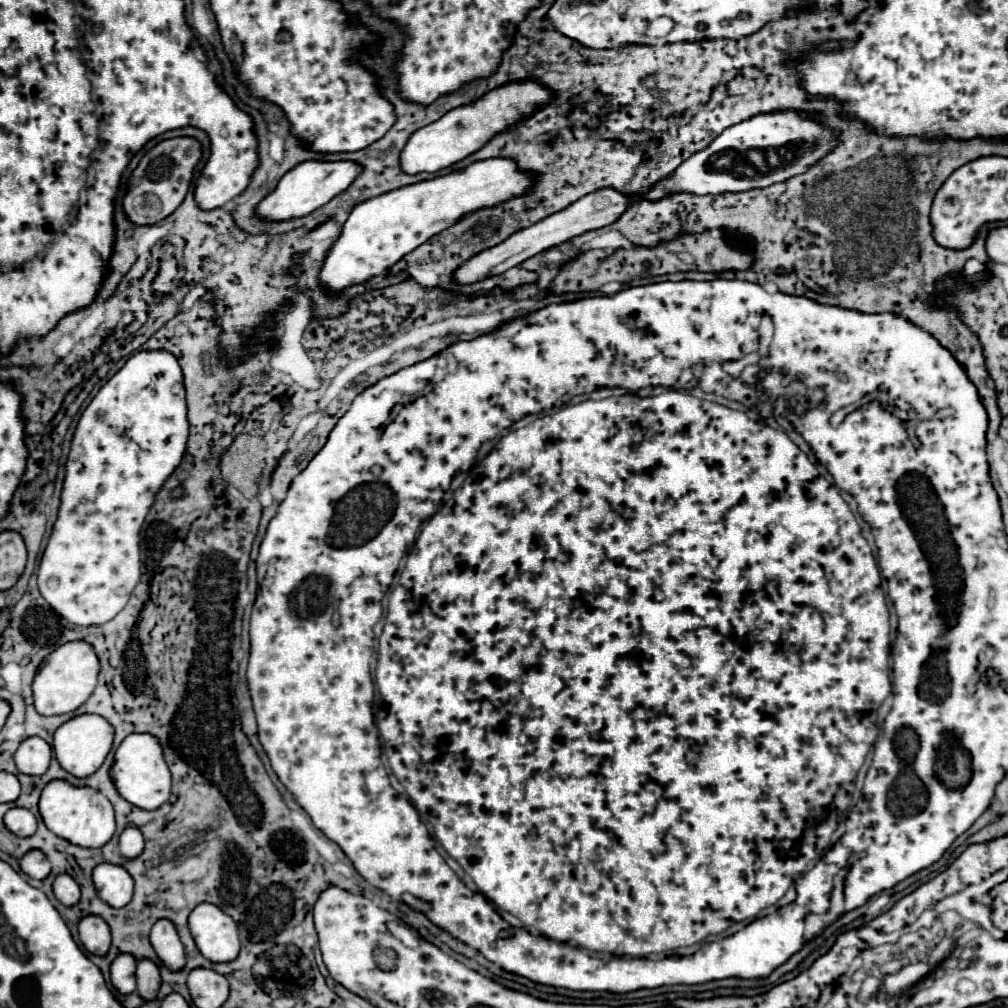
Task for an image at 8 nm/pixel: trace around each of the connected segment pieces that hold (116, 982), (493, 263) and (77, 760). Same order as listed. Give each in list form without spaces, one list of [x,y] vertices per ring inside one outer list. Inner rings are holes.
[[[123,953],[111,963],[111,983],[121,995],[129,995],[135,991],[135,965],[133,957]]]
[[[599,189],[597,193],[589,193],[589,195],[581,197],[579,201],[575,201],[573,205],[569,205],[569,209],[563,209],[559,213],[553,213],[553,215],[545,217],[543,221],[539,221],[537,225],[531,225],[527,229],[521,229],[521,231],[513,233],[513,237],[505,239],[503,243],[499,243],[499,245],[495,245],[491,249],[485,249],[485,251],[477,253],[477,255],[473,255],[471,259],[467,259],[463,265],[459,265],[453,271],[453,275],[451,275],[453,277],[453,283],[457,283],[457,285],[469,285],[469,283],[475,283],[475,281],[481,281],[481,279],[499,275],[499,273],[503,273],[503,271],[519,265],[521,261],[525,261],[525,259],[529,259],[529,257],[533,257],[537,253],[543,253],[545,249],[549,249],[553,245],[559,245],[563,241],[569,241],[575,235],[581,235],[585,231],[611,225],[625,211],[625,201],[629,201],[629,199],[627,197],[621,197],[621,193],[617,193],[615,189]]]
[[[79,715],[71,721],[63,723],[53,737],[53,751],[59,761],[59,765],[75,775],[75,777],[89,777],[93,775],[105,761],[107,753],[111,751],[113,743],[113,727],[99,715]]]

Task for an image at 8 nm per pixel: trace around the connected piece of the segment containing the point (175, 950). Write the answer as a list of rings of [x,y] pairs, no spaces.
[[[157,921],[157,925],[153,925],[151,945],[169,971],[181,971],[185,967],[185,949],[171,921]]]

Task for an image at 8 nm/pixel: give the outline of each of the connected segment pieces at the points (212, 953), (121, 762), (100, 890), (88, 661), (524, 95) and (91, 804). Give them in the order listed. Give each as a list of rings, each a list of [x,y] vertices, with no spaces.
[[[211,903],[197,905],[189,915],[189,931],[201,955],[209,961],[229,963],[239,955],[237,923]]]
[[[133,733],[123,739],[119,749],[115,751],[115,763],[111,767],[111,779],[119,791],[119,795],[131,805],[153,811],[159,809],[171,793],[171,773],[163,759],[161,745],[155,737],[147,733]]]
[[[97,865],[97,869],[93,869],[93,883],[99,899],[115,909],[125,907],[133,897],[133,879],[119,865]]]
[[[71,641],[55,649],[49,657],[45,657],[39,673],[33,681],[33,701],[39,715],[63,715],[79,709],[87,697],[93,693],[97,685],[99,661],[91,645],[85,641]]]
[[[503,85],[501,89],[493,89],[493,93],[487,93],[481,97],[481,101],[475,101],[473,105],[463,105],[461,109],[449,111],[441,121],[435,121],[433,125],[421,127],[417,133],[413,133],[403,147],[399,155],[399,165],[401,171],[407,175],[417,175],[417,173],[437,173],[445,167],[451,167],[457,161],[463,161],[493,133],[501,133],[501,129],[509,129],[517,117],[525,117],[525,113],[533,113],[537,105],[545,105],[549,101],[549,93],[541,89],[541,85]]]
[[[51,781],[41,793],[39,811],[49,831],[83,849],[99,849],[109,843],[115,833],[113,805],[109,805],[109,799],[103,793],[97,793],[97,789],[73,787],[65,781]]]

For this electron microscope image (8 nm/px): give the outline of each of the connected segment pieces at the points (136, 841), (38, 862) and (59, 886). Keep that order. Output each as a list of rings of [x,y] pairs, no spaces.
[[[125,829],[119,837],[119,853],[125,857],[125,859],[137,859],[141,853],[143,853],[143,837],[141,837],[141,831],[139,829]]]
[[[37,849],[25,853],[25,857],[19,859],[19,867],[31,879],[45,879],[51,873],[49,859],[41,851],[37,851]]]
[[[61,875],[53,881],[53,893],[57,897],[59,903],[67,905],[67,907],[73,907],[77,901],[79,901],[79,889],[77,889],[77,883],[73,877],[69,875]]]

